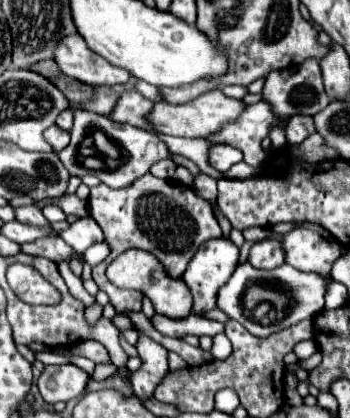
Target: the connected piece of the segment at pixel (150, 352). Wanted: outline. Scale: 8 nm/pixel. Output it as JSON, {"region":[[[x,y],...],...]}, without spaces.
{"region":[[[140,334],[136,348],[142,366],[136,372],[132,372],[130,382],[138,398],[148,398],[152,396],[154,388],[162,382],[162,378],[168,374],[168,352],[144,334]]]}

